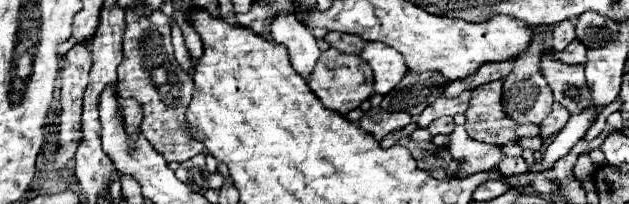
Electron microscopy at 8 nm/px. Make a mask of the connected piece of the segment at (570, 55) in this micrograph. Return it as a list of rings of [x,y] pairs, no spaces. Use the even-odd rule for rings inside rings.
[[[575,38],[563,52],[555,52],[555,58],[567,64],[585,64],[585,54],[587,54],[587,48]]]

